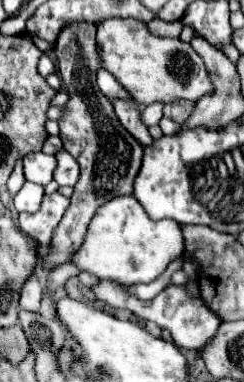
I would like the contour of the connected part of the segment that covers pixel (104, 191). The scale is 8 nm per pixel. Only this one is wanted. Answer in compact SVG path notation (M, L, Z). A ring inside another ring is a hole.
M69 22L65 28L59 30L59 36L55 40L55 54L59 64L59 76L71 96L65 114L59 120L59 136L63 140L63 148L77 160L81 176L75 184L71 204L65 210L59 226L55 228L51 244L43 256L43 266L39 270L41 282L57 266L73 262L73 254L83 246L87 226L99 206L103 206L115 196L133 194L133 180L139 174L143 158L143 148L139 146L139 142L135 142L135 138L131 138L131 134L123 130L121 122L115 118L111 102L95 88L97 70L101 68L101 58L95 42L95 24Z

